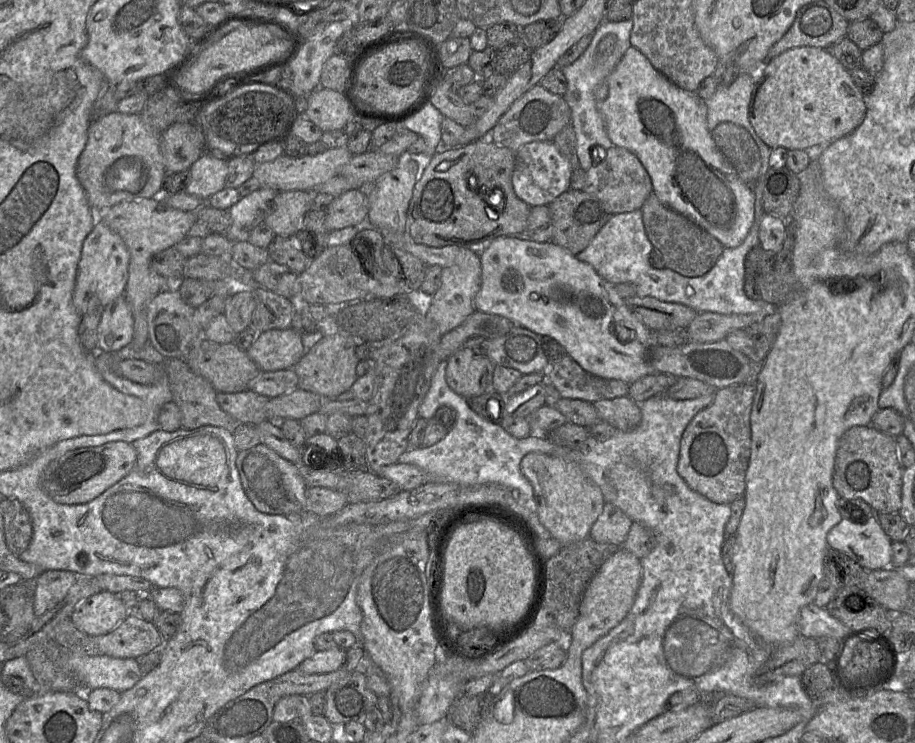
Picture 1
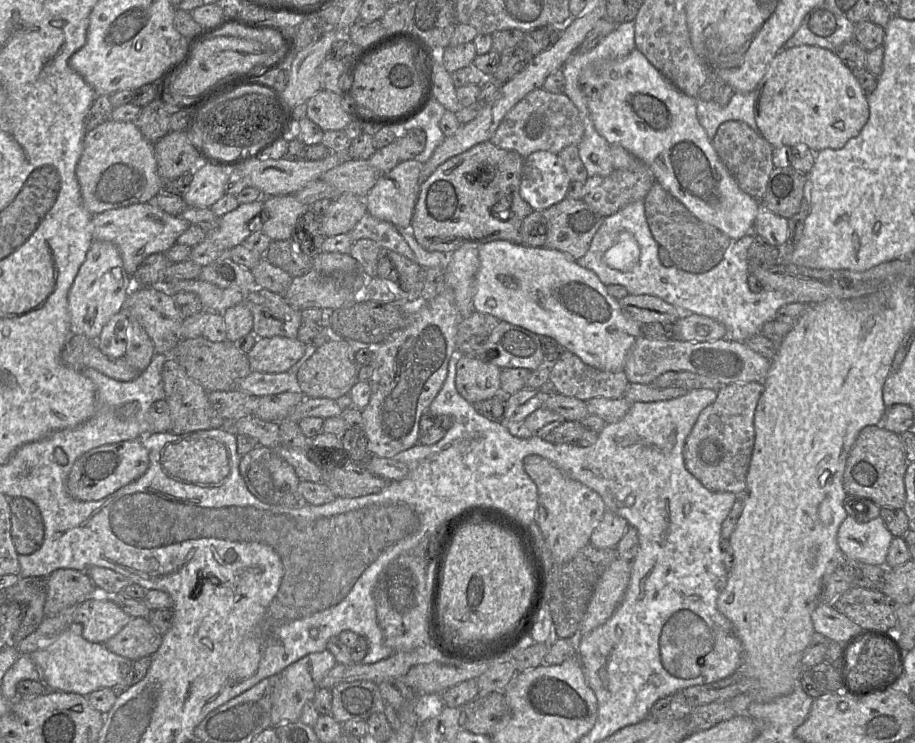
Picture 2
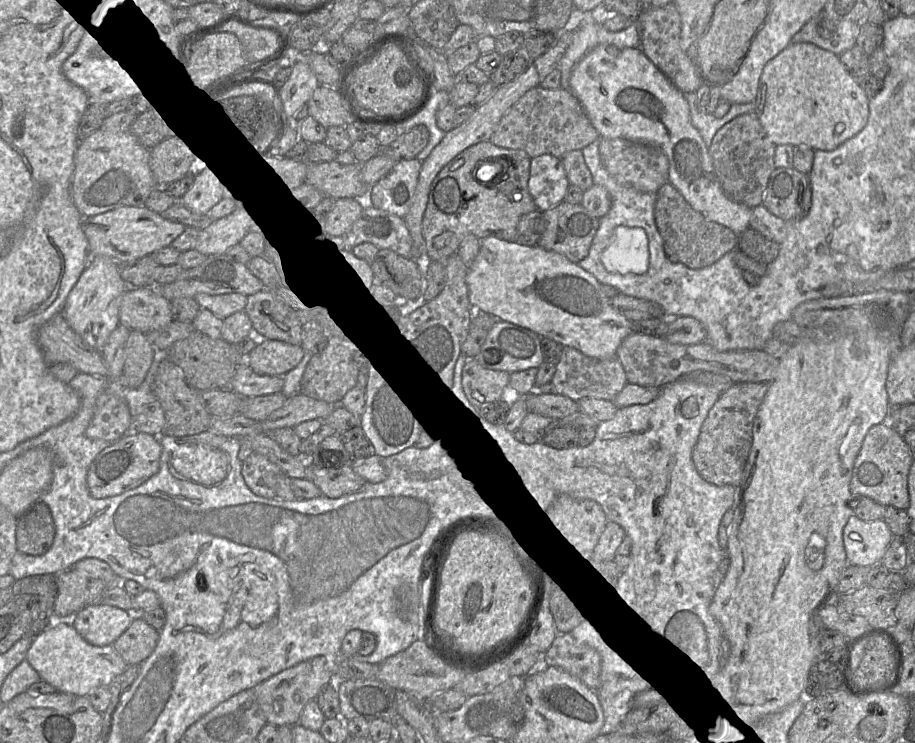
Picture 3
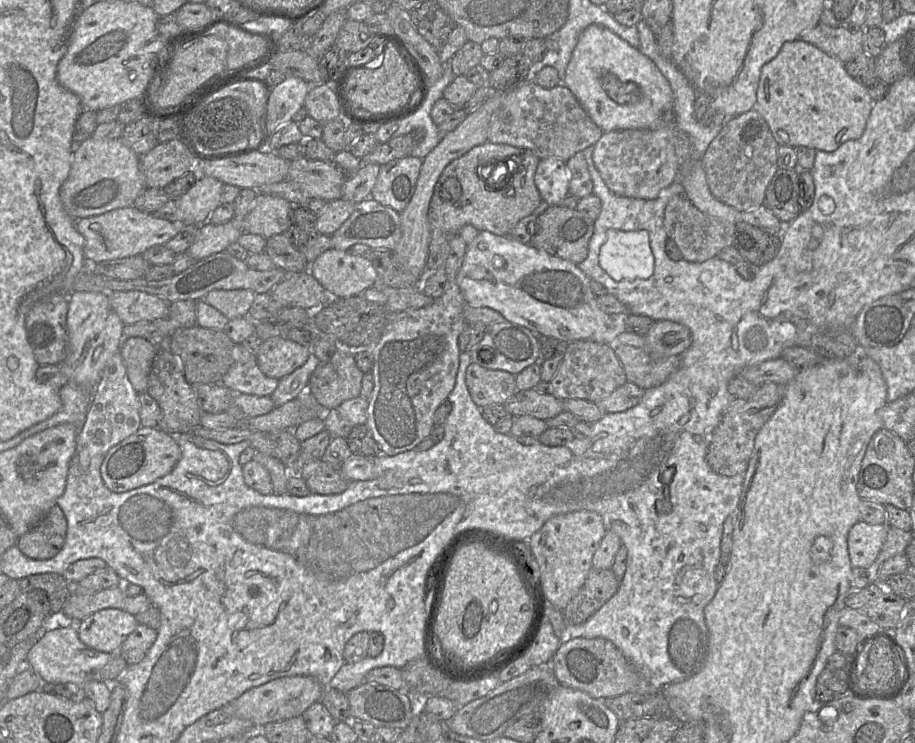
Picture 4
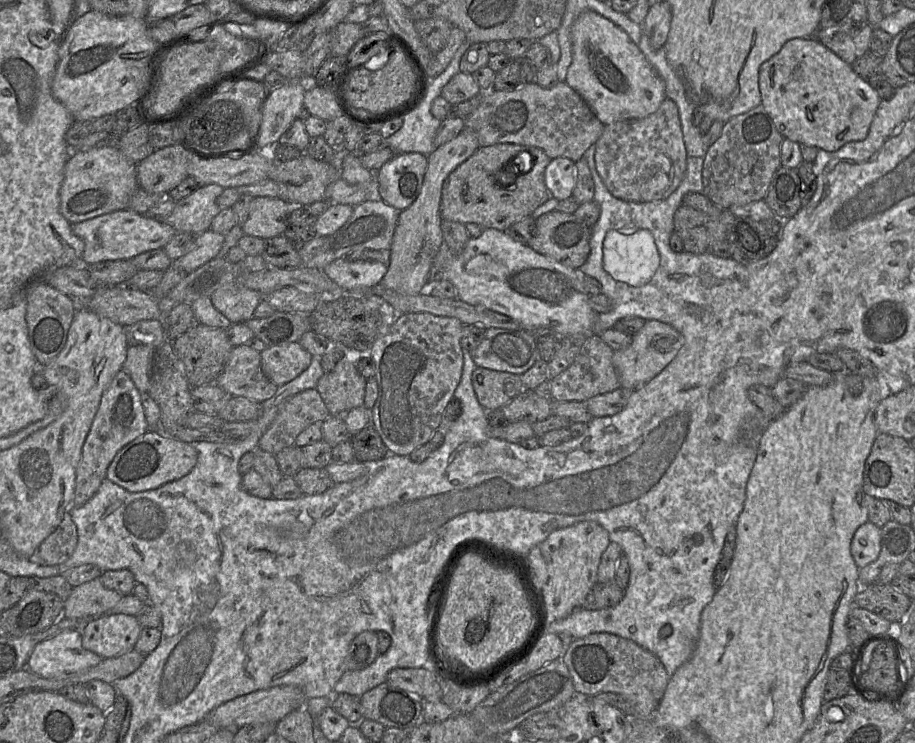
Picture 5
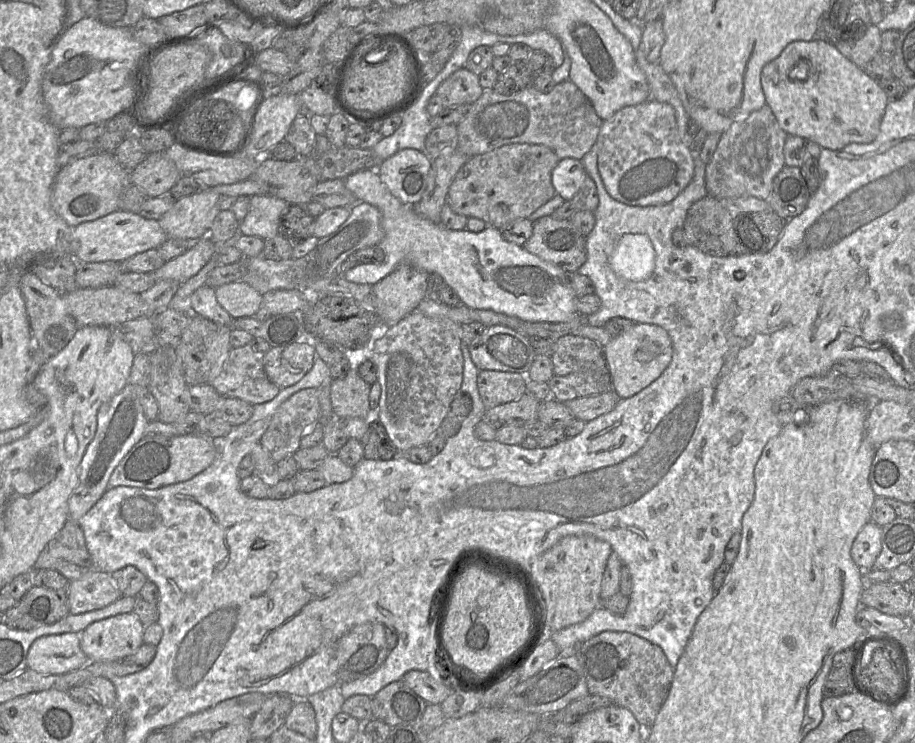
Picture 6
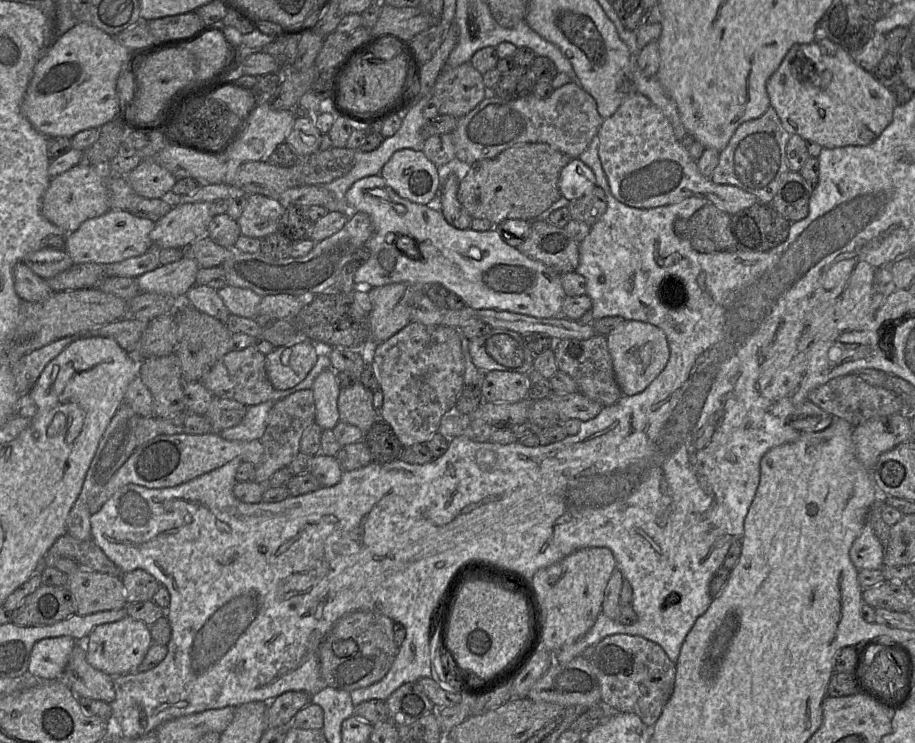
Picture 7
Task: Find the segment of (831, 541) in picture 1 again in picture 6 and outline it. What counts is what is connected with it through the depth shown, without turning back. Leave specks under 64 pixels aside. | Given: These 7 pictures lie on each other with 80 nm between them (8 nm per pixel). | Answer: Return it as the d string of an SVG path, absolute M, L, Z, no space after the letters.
M869 521L860 530L855 538L851 557L855 564L862 570L872 570L877 557L882 550L882 527Z

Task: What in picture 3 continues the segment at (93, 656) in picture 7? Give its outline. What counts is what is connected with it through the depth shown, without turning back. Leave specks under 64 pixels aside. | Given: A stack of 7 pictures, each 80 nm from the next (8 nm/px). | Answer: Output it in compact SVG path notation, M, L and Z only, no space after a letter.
M92 603L71 617L77 632L94 646L113 645L127 630L137 613L115 606Z

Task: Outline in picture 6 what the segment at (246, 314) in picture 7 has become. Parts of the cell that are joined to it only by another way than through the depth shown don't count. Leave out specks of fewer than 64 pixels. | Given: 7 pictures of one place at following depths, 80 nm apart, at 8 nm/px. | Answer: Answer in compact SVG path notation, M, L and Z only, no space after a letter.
M244 281L230 282L215 288L218 303L234 319L254 317L262 307L263 295Z

